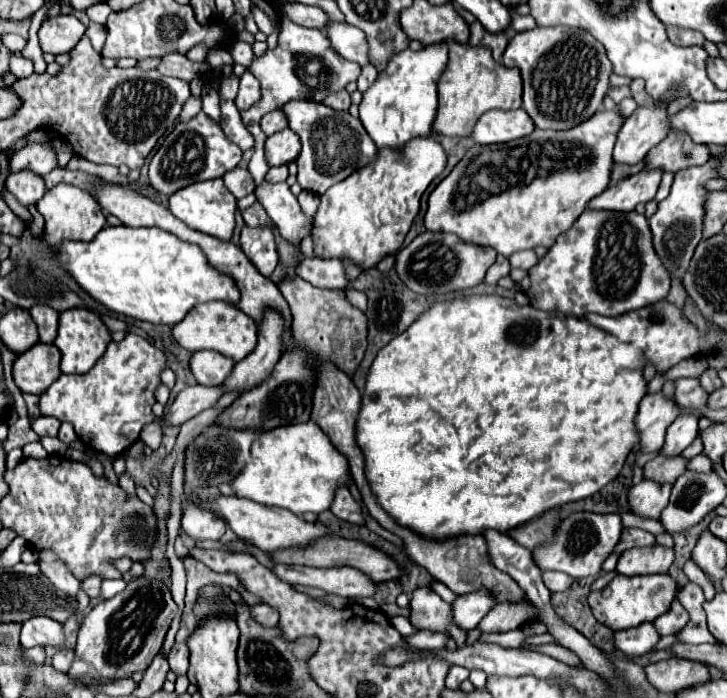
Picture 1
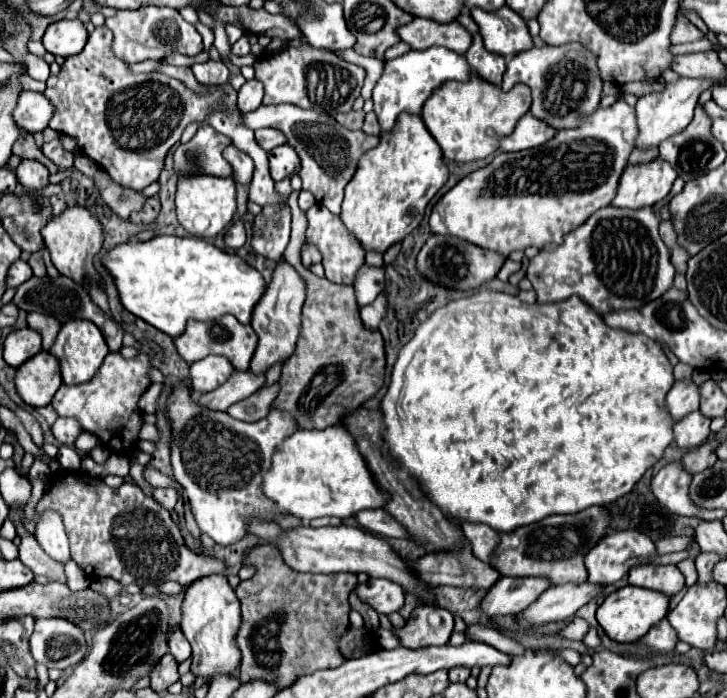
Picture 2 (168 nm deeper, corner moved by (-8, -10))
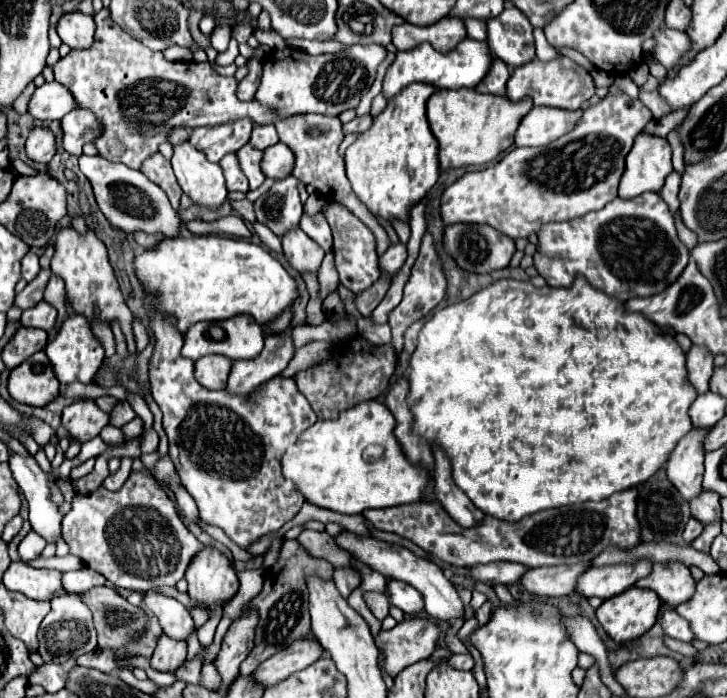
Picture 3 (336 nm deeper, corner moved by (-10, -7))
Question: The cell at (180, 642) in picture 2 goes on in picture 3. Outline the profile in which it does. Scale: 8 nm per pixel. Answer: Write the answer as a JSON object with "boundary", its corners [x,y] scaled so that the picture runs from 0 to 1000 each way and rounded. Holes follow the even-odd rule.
{"boundary":[[[201,848],[198,862],[217,883],[220,897],[228,911],[239,917],[253,917],[253,920],[261,914],[270,897],[261,877],[245,860],[215,851],[215,848]]]}

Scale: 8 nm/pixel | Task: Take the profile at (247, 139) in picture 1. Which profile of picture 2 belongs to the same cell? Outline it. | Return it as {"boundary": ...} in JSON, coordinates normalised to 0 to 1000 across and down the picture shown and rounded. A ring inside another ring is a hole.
{"boundary":[[[322,208],[308,213],[308,228],[319,236],[319,248],[322,248],[322,259],[330,265],[344,262],[347,256],[347,245],[349,245],[349,234],[341,222],[336,222],[333,216],[327,216]]]}

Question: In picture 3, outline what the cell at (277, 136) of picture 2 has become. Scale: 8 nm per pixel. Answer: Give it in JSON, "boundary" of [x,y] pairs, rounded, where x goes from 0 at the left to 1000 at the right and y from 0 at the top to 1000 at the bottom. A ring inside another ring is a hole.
{"boundary":[[[349,181],[344,206],[349,206],[355,215],[366,215],[369,209],[382,206],[382,189],[377,181]]]}

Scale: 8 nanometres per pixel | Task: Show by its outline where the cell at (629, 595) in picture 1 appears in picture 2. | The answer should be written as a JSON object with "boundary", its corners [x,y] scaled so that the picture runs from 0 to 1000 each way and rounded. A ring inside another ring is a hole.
{"boundary":[[[861,838],[856,844],[839,850],[831,858],[831,864],[823,870],[820,887],[839,915],[845,915],[850,921],[872,921],[880,913],[886,913],[897,895],[911,890],[916,884],[916,878],[919,878],[919,855],[916,852],[897,847],[897,844]]]}

